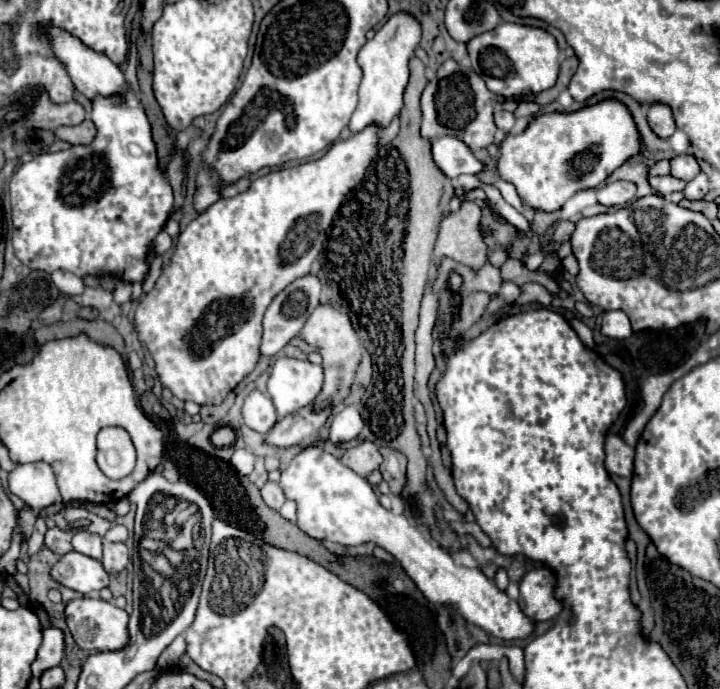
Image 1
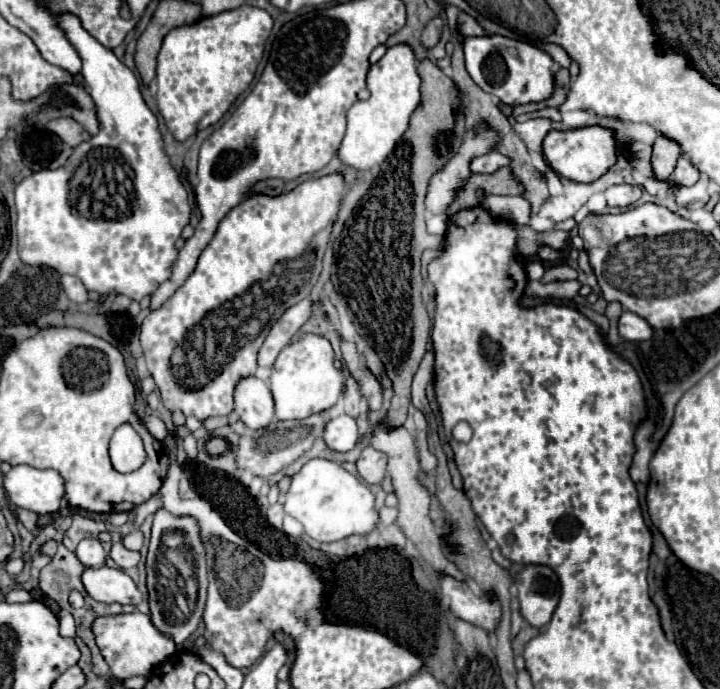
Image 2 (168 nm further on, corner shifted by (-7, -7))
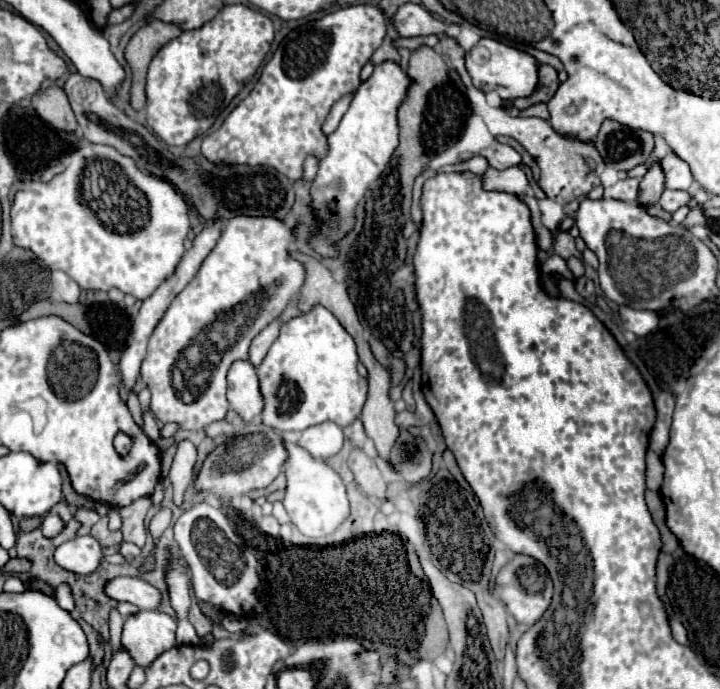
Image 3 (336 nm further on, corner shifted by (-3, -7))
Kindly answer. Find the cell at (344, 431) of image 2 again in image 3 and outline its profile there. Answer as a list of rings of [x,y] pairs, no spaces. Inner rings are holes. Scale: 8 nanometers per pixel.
[[[323,422],[323,424],[311,426],[303,430],[297,440],[297,444],[317,460],[327,460],[335,456],[343,448],[343,442],[345,442],[343,428],[335,422]]]

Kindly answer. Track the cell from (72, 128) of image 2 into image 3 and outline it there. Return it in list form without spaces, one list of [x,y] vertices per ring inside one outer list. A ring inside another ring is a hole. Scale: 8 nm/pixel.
[[[49,88],[43,94],[35,94],[33,98],[35,112],[53,128],[63,132],[77,132],[77,122],[71,112],[71,106],[67,104],[67,96],[61,88]]]

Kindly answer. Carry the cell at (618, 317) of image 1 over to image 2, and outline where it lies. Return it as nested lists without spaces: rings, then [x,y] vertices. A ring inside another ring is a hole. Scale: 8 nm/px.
[[[623,312],[619,320],[619,334],[627,340],[649,340],[653,336],[653,328],[635,312]]]

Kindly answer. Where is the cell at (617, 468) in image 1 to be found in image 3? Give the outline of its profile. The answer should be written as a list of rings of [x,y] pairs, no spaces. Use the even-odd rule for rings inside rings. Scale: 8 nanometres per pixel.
[[[651,448],[647,450],[645,482],[647,482],[649,490],[659,490],[659,484],[663,482],[663,464],[661,464],[661,458]]]

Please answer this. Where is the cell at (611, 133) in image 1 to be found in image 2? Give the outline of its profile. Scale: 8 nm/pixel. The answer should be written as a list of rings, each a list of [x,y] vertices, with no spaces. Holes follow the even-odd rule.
[[[589,126],[589,128],[577,128],[577,130],[567,130],[559,132],[553,130],[547,134],[543,142],[545,158],[549,166],[553,168],[555,174],[577,180],[577,182],[593,182],[599,176],[603,176],[609,166],[615,164],[615,138],[613,132],[601,126]]]

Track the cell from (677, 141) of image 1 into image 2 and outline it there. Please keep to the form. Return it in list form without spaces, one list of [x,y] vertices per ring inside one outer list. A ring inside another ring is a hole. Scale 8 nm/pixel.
[[[681,156],[677,160],[675,172],[673,172],[673,184],[677,186],[693,186],[699,180],[699,170],[691,164],[689,158]]]

